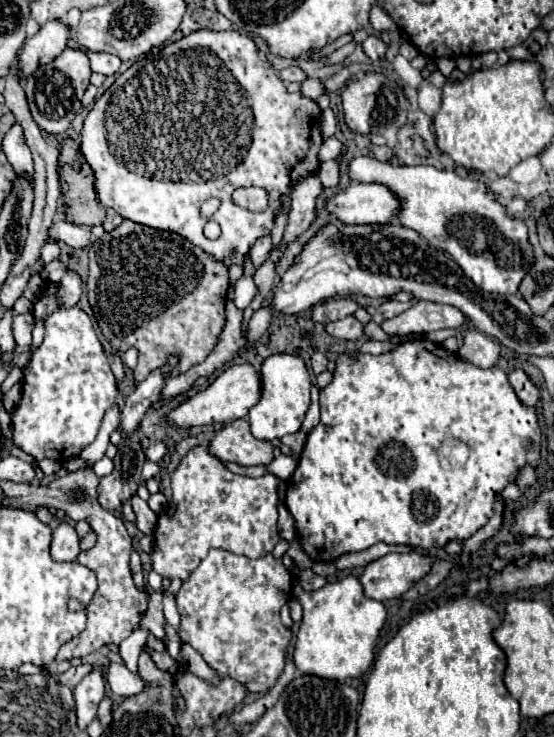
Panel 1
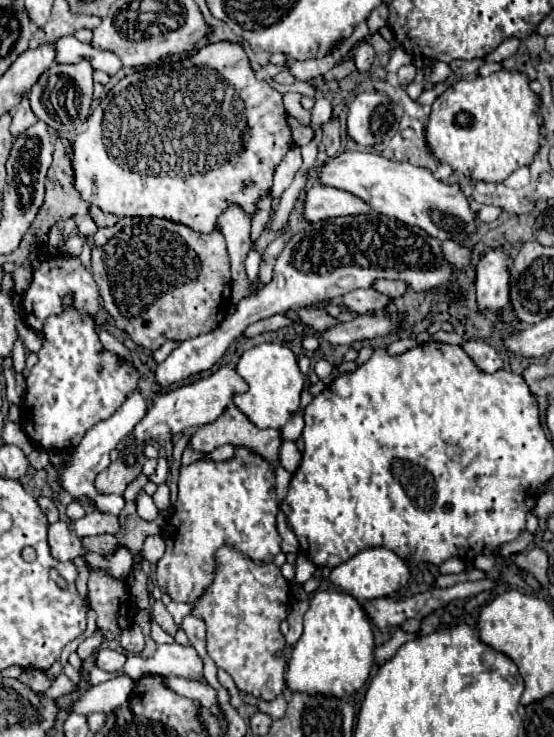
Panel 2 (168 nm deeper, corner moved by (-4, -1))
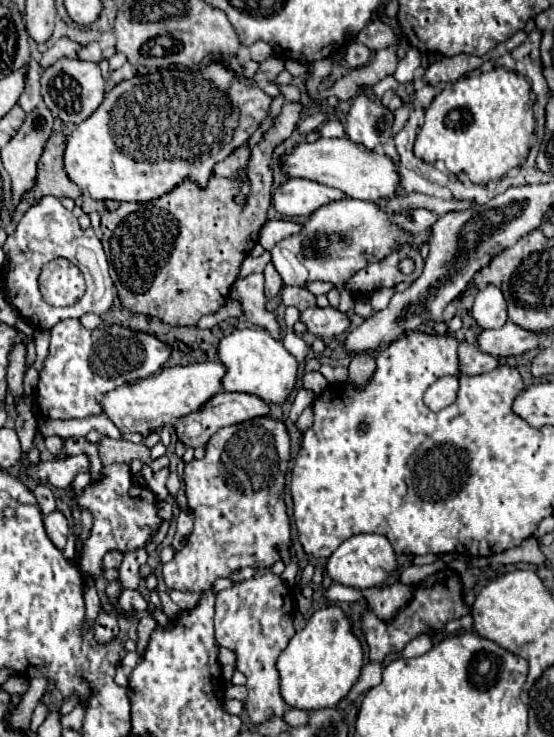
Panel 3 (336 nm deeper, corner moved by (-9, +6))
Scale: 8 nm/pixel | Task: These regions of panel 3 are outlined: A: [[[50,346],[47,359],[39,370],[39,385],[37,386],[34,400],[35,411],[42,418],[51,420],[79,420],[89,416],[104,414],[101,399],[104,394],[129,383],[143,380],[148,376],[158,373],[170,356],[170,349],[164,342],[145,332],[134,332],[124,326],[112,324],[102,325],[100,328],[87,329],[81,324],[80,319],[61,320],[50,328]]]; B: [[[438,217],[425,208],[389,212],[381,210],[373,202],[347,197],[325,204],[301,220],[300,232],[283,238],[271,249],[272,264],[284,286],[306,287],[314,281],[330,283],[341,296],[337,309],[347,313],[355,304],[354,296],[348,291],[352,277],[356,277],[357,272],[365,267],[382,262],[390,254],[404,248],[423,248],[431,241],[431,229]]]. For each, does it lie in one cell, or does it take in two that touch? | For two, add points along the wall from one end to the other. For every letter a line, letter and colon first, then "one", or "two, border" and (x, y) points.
A: one
B: one

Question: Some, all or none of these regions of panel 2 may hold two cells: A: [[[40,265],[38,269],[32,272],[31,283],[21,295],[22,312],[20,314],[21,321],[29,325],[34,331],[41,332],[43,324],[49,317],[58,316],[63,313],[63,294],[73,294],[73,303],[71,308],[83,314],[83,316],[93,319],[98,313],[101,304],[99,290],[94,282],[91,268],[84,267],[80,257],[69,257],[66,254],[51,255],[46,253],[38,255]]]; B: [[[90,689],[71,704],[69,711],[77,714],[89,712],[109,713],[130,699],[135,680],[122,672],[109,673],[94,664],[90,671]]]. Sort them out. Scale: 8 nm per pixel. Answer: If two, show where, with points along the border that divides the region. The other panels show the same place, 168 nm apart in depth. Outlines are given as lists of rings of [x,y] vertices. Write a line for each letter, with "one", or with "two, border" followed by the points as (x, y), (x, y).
A: one
B: two, border (122, 673), (106, 680), (91, 686)

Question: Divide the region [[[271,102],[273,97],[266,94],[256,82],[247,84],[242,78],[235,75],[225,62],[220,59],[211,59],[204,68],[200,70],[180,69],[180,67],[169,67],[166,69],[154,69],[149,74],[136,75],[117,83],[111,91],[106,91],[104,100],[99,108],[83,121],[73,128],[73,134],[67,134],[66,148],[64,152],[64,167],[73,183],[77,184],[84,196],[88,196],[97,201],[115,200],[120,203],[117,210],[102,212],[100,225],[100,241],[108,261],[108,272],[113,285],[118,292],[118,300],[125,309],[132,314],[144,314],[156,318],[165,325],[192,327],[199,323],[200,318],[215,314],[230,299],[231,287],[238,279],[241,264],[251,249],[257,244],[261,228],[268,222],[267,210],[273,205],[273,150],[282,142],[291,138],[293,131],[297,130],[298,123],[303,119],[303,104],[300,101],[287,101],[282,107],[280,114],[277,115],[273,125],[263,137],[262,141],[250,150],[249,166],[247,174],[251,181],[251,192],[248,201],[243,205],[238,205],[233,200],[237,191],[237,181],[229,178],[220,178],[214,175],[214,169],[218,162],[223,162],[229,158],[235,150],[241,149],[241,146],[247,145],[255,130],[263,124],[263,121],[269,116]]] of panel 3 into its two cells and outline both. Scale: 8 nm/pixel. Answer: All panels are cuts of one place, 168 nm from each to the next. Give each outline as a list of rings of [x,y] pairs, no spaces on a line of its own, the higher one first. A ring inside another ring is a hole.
[[[211,59],[204,68],[200,70],[180,69],[180,67],[169,67],[166,69],[154,69],[149,74],[136,75],[117,83],[111,91],[106,91],[104,100],[99,108],[83,121],[73,128],[73,134],[67,134],[66,148],[64,152],[64,167],[73,183],[77,184],[84,196],[88,196],[97,201],[115,200],[118,203],[146,203],[149,200],[164,197],[171,190],[185,182],[193,182],[198,189],[205,190],[209,185],[209,179],[214,175],[214,169],[218,162],[223,162],[229,158],[235,150],[241,149],[241,146],[247,145],[255,130],[263,124],[263,121],[269,116],[271,102],[273,97],[266,94],[256,82],[252,81],[247,84],[242,78],[235,75],[225,62],[220,59]]]
[[[287,101],[282,107],[280,114],[277,115],[273,125],[270,127],[269,131],[263,137],[262,141],[255,145],[255,147],[250,150],[251,155],[249,157],[249,166],[247,169],[247,174],[249,181],[251,181],[251,192],[248,201],[243,205],[238,205],[233,200],[233,196],[237,191],[238,185],[237,181],[230,180],[229,178],[220,178],[215,175],[209,179],[209,185],[205,190],[198,189],[197,185],[193,182],[185,182],[180,186],[177,186],[175,190],[171,190],[169,194],[165,194],[164,197],[157,198],[155,200],[149,200],[146,203],[120,203],[117,210],[110,212],[102,212],[101,214],[101,225],[100,225],[100,241],[102,242],[103,250],[108,261],[108,272],[113,285],[118,292],[118,300],[125,309],[132,314],[144,314],[145,316],[150,316],[156,318],[156,320],[163,322],[165,325],[170,326],[180,326],[180,327],[192,327],[199,323],[200,318],[203,316],[208,316],[210,314],[215,314],[220,310],[222,306],[230,299],[231,287],[233,283],[238,279],[241,264],[245,261],[246,256],[251,252],[251,249],[257,244],[259,233],[261,233],[261,228],[268,222],[267,210],[273,205],[273,150],[278,147],[282,142],[285,142],[288,138],[291,138],[293,131],[297,130],[298,123],[303,119],[303,104],[300,101]]]

